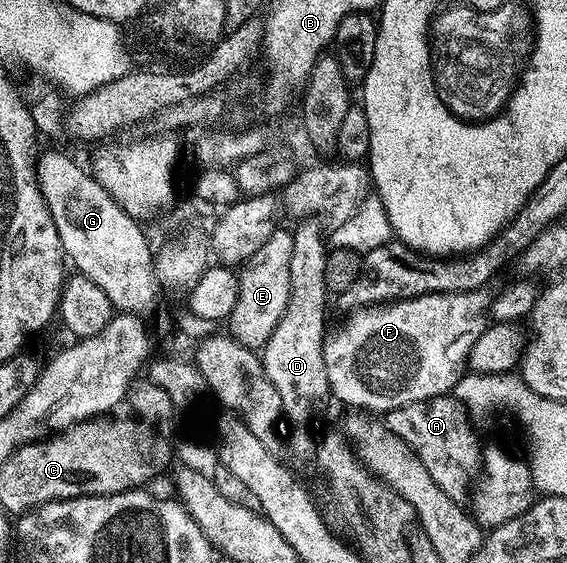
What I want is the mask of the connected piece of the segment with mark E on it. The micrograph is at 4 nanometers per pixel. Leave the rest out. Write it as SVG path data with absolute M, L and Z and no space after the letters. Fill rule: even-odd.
M273 230L272 236L247 259L239 268L237 281L237 301L226 320L227 334L237 339L243 347L263 348L270 333L278 325L286 305L290 301L290 252L294 250L293 232Z

